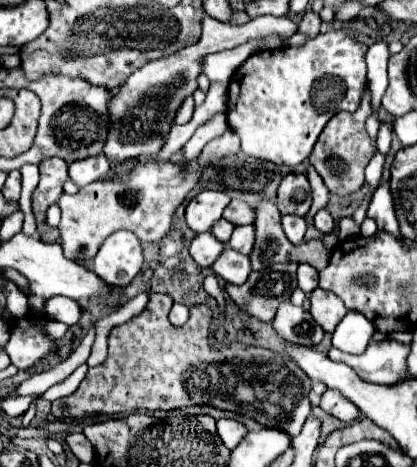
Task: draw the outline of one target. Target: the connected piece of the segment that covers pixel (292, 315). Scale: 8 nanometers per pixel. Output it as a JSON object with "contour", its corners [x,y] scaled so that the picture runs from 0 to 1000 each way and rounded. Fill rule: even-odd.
{"contour":[[[698,647],[669,655],[655,702],[674,724],[703,737],[755,741],[775,728],[775,702],[751,685],[751,677],[731,660],[703,655]]]}

